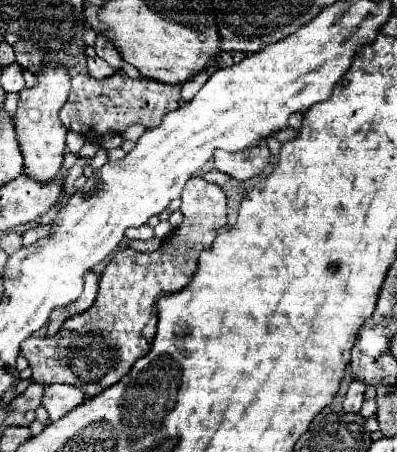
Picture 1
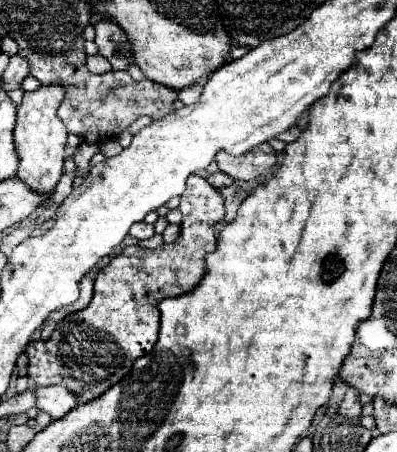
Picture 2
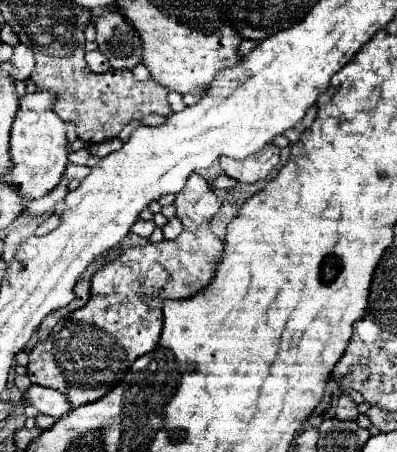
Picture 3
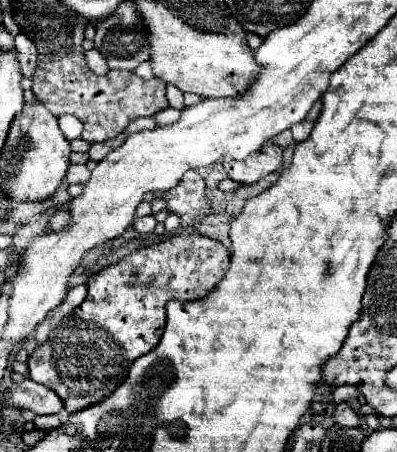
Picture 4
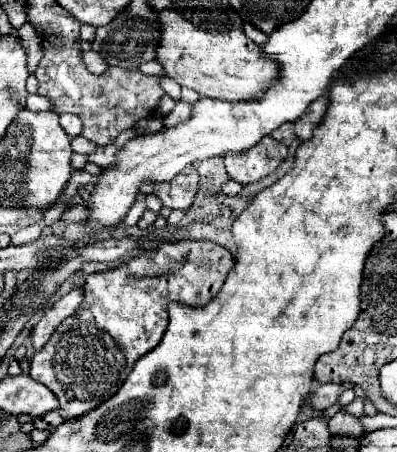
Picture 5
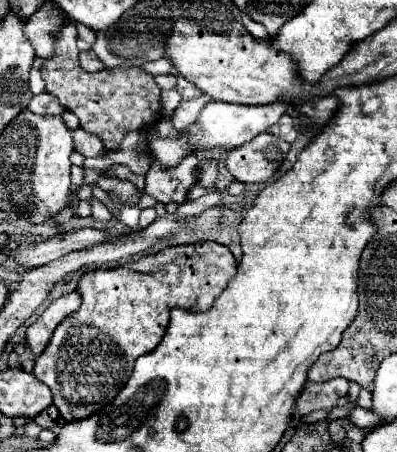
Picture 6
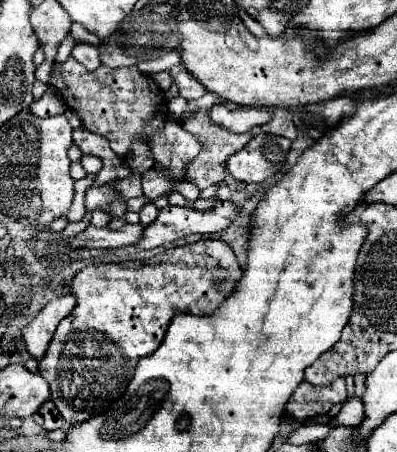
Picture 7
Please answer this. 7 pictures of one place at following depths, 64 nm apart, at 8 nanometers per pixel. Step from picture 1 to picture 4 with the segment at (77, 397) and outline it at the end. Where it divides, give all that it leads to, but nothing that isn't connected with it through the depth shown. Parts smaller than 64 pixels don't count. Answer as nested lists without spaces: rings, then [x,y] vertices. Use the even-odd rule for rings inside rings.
[[[32,380],[14,384],[14,388],[6,392],[6,402],[12,408],[32,410],[34,414],[60,414],[64,410],[64,402],[54,390]]]

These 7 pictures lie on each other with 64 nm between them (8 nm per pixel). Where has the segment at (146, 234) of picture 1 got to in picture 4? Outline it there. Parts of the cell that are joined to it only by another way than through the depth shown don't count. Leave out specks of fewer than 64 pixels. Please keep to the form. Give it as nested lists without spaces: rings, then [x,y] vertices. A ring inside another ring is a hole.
[[[144,216],[144,218],[136,218],[132,228],[140,234],[152,234],[154,232],[154,226],[156,226],[156,220],[154,216]]]

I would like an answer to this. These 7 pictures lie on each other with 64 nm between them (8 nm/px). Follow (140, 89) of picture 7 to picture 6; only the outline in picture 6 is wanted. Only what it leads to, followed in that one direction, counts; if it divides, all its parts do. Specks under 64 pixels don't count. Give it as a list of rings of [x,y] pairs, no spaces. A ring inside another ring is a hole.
[[[64,14],[62,30],[56,34],[54,54],[46,58],[40,68],[42,80],[46,82],[44,92],[56,96],[64,110],[70,110],[80,118],[82,130],[88,134],[98,134],[102,142],[120,142],[126,132],[142,130],[144,126],[154,124],[160,114],[160,88],[154,82],[154,76],[136,66],[106,68],[98,74],[90,74],[82,70],[78,62],[76,38],[76,24]]]

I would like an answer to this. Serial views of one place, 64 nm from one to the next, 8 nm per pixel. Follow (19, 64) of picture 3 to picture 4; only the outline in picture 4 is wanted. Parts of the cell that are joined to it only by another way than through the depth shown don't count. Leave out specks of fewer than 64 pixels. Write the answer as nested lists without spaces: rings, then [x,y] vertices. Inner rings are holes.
[[[20,34],[14,38],[14,46],[16,46],[14,50],[18,54],[22,76],[30,78],[32,72],[36,70],[36,56],[38,56],[36,46],[32,46],[32,40],[26,40],[26,36],[20,36]]]

